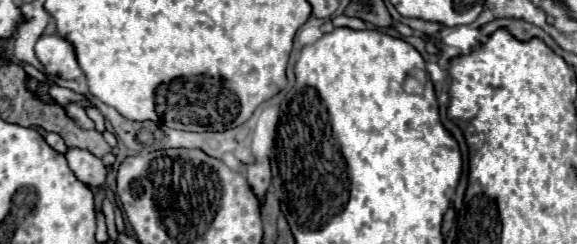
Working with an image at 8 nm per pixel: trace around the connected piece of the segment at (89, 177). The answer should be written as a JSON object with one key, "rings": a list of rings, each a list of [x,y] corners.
{"rings":[[[68,148],[66,160],[70,170],[88,186],[100,186],[106,182],[106,166],[98,156],[82,148]]]}

